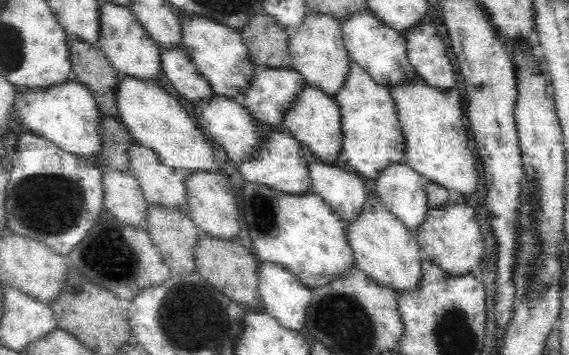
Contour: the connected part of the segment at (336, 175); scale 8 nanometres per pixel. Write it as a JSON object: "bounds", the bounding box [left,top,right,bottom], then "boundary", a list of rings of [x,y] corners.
{"bounds":[307,159,367,222],"boundary":[[[314,159],[307,165],[310,191],[320,195],[344,222],[352,221],[367,196],[362,179],[333,162]]]}

